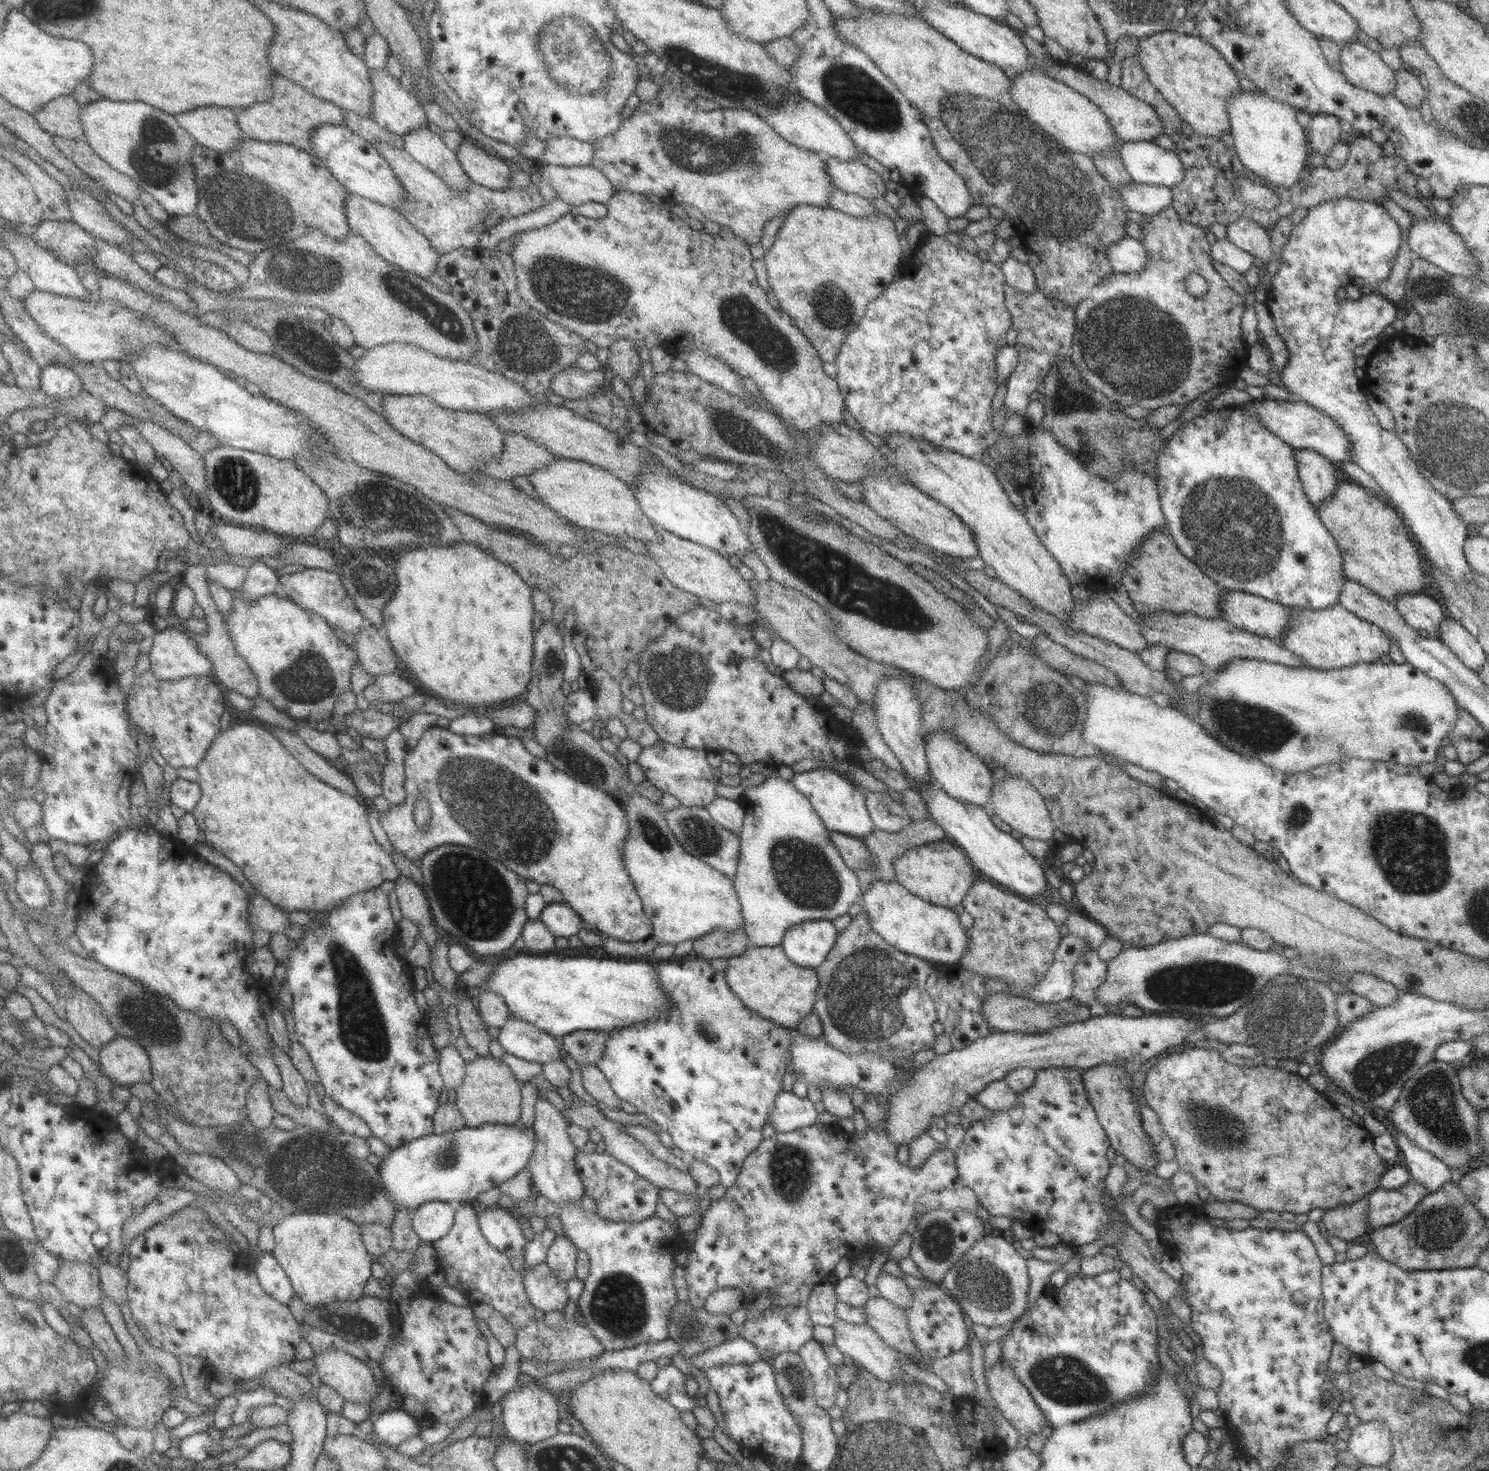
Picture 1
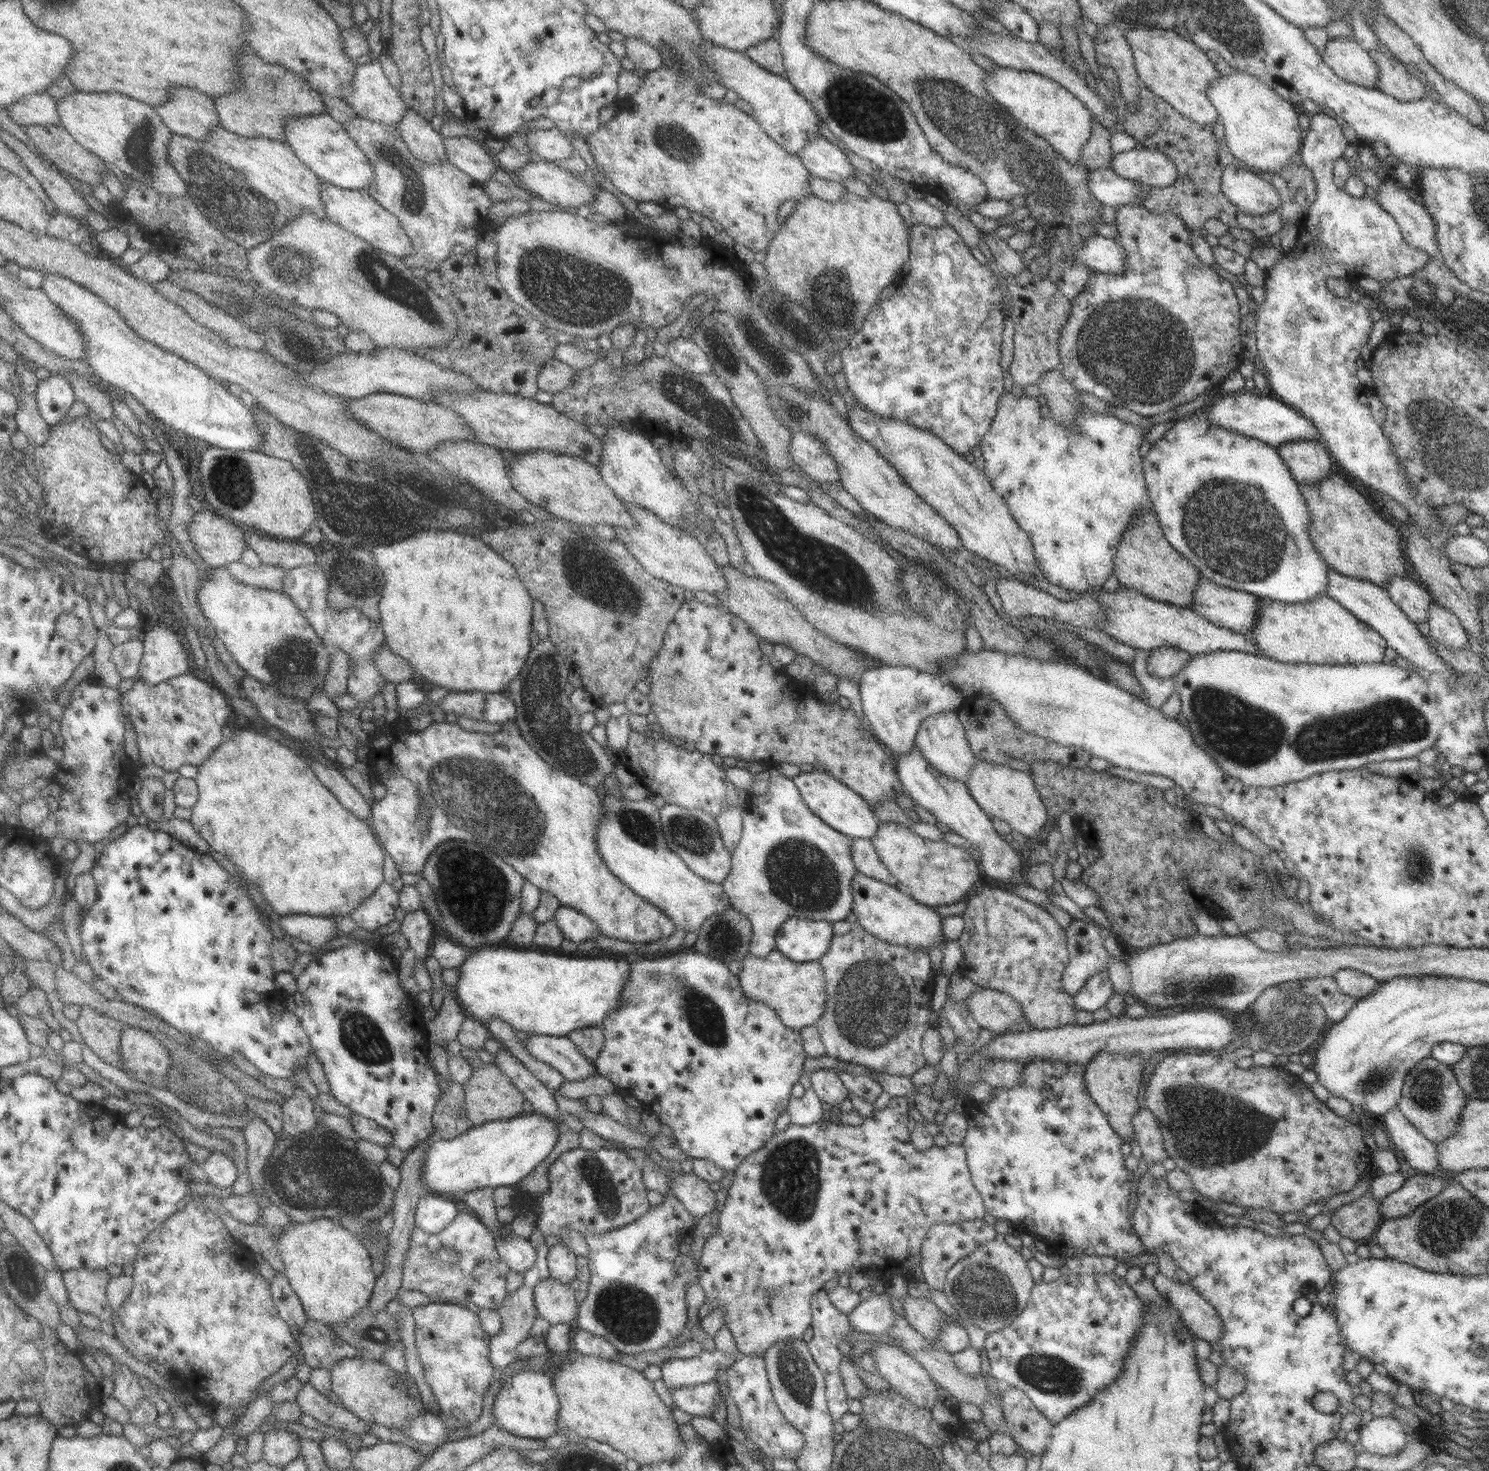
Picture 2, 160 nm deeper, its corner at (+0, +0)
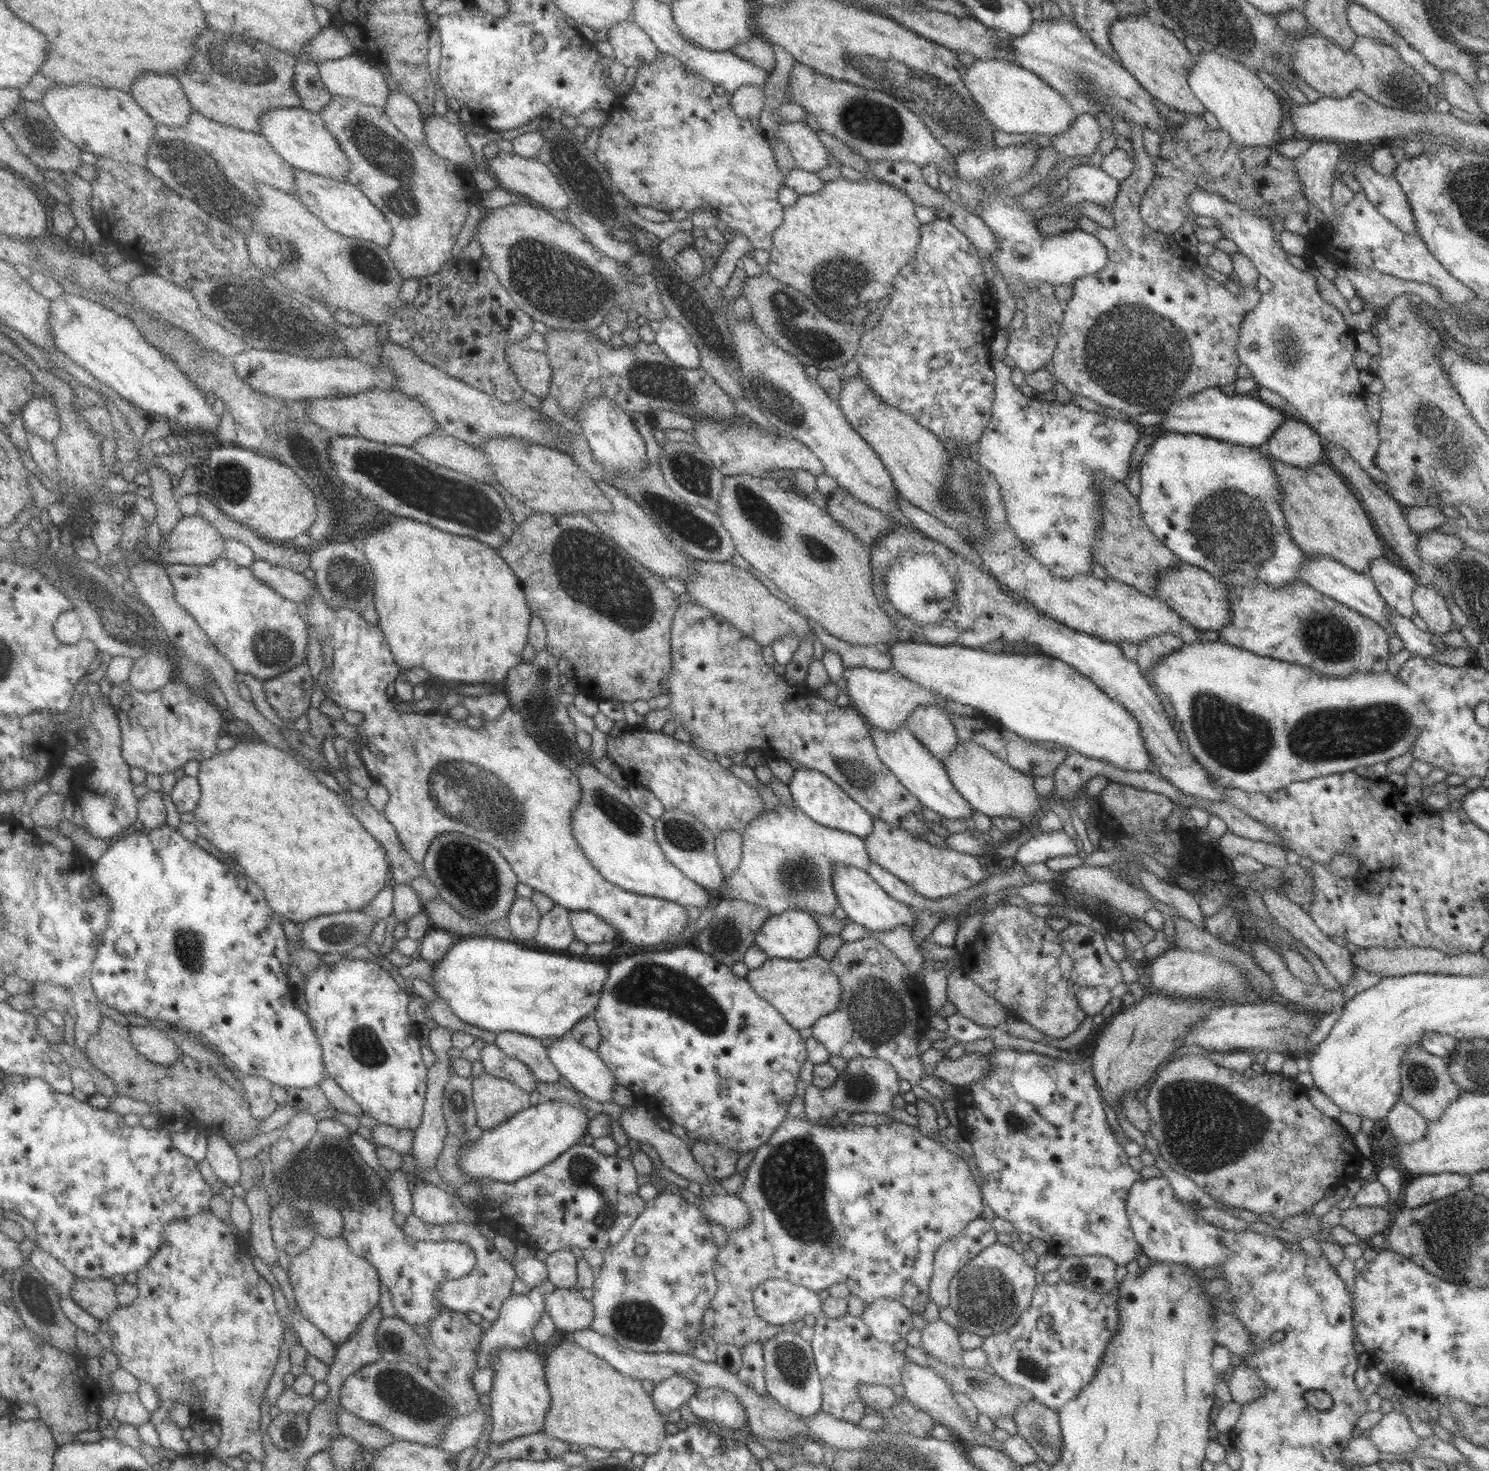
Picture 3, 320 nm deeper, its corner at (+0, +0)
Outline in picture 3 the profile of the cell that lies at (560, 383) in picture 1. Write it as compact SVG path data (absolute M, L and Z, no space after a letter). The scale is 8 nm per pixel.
M525 342L514 343L508 347L508 359L530 394L549 396L553 372L545 352L531 350Z

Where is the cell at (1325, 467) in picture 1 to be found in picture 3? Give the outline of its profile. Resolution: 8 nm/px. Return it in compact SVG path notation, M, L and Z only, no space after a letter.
M1291 415L1274 430L1262 449L1287 465L1307 467L1321 462L1323 440L1310 425Z

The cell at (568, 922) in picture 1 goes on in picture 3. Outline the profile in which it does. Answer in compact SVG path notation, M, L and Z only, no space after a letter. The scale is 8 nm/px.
M571 911L571 923L575 937L585 942L590 948L594 946L610 946L616 938L617 930L611 927L603 918L588 911Z

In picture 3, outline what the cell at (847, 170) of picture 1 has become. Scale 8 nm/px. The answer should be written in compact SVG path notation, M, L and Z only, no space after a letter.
M786 121L778 127L775 136L786 145L796 162L796 167L816 173L829 166L829 152L806 121Z

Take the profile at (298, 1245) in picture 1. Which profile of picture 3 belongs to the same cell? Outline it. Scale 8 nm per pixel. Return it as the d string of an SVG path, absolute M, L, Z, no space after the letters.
M320 1235L312 1249L304 1251L302 1255L291 1260L290 1274L302 1313L337 1344L346 1343L354 1337L362 1323L374 1313L382 1302L383 1280L380 1271L377 1266L374 1266L374 1263L358 1257L344 1237L330 1239Z

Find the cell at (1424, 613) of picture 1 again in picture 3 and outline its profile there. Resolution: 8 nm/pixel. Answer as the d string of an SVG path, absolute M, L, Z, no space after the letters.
M1384 556L1371 560L1368 575L1383 601L1396 612L1409 619L1416 613L1412 591L1418 579L1411 572L1395 566Z

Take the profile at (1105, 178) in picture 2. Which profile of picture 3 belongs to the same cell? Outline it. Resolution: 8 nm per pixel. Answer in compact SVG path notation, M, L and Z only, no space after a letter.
M1076 165L1067 172L1068 190L1060 199L1062 207L1088 200L1098 205L1114 202L1120 190L1120 181L1106 174L1102 167Z

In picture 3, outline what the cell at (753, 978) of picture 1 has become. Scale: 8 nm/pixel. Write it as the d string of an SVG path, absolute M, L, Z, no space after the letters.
M814 954L797 961L769 958L761 967L749 970L746 979L758 996L767 1000L796 1030L802 1030L839 1008L842 988L832 973L831 962Z

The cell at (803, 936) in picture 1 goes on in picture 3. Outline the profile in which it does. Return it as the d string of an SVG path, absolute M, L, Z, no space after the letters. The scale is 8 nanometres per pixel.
M788 909L767 917L765 924L756 933L754 945L764 950L768 958L804 960L815 954L822 935L820 927L808 910Z

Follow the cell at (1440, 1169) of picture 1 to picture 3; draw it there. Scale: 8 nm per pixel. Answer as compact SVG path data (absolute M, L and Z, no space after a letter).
M1400 1099L1387 1116L1388 1126L1400 1143L1423 1139L1427 1133L1427 1120L1404 1099Z

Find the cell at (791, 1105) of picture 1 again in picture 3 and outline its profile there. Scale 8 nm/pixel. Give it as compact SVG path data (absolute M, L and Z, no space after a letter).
M878 1057L851 1058L848 1066L841 1070L834 1084L827 1089L810 1084L805 1090L805 1116L807 1120L815 1122L817 1118L834 1118L841 1110L846 1112L877 1112L889 1114L893 1110L895 1096L903 1096L900 1089L900 1078L896 1069L888 1062Z

